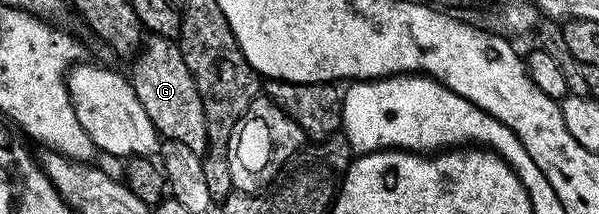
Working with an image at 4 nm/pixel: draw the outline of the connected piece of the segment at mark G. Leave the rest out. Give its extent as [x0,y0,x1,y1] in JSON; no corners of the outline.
[130,35,208,153]

